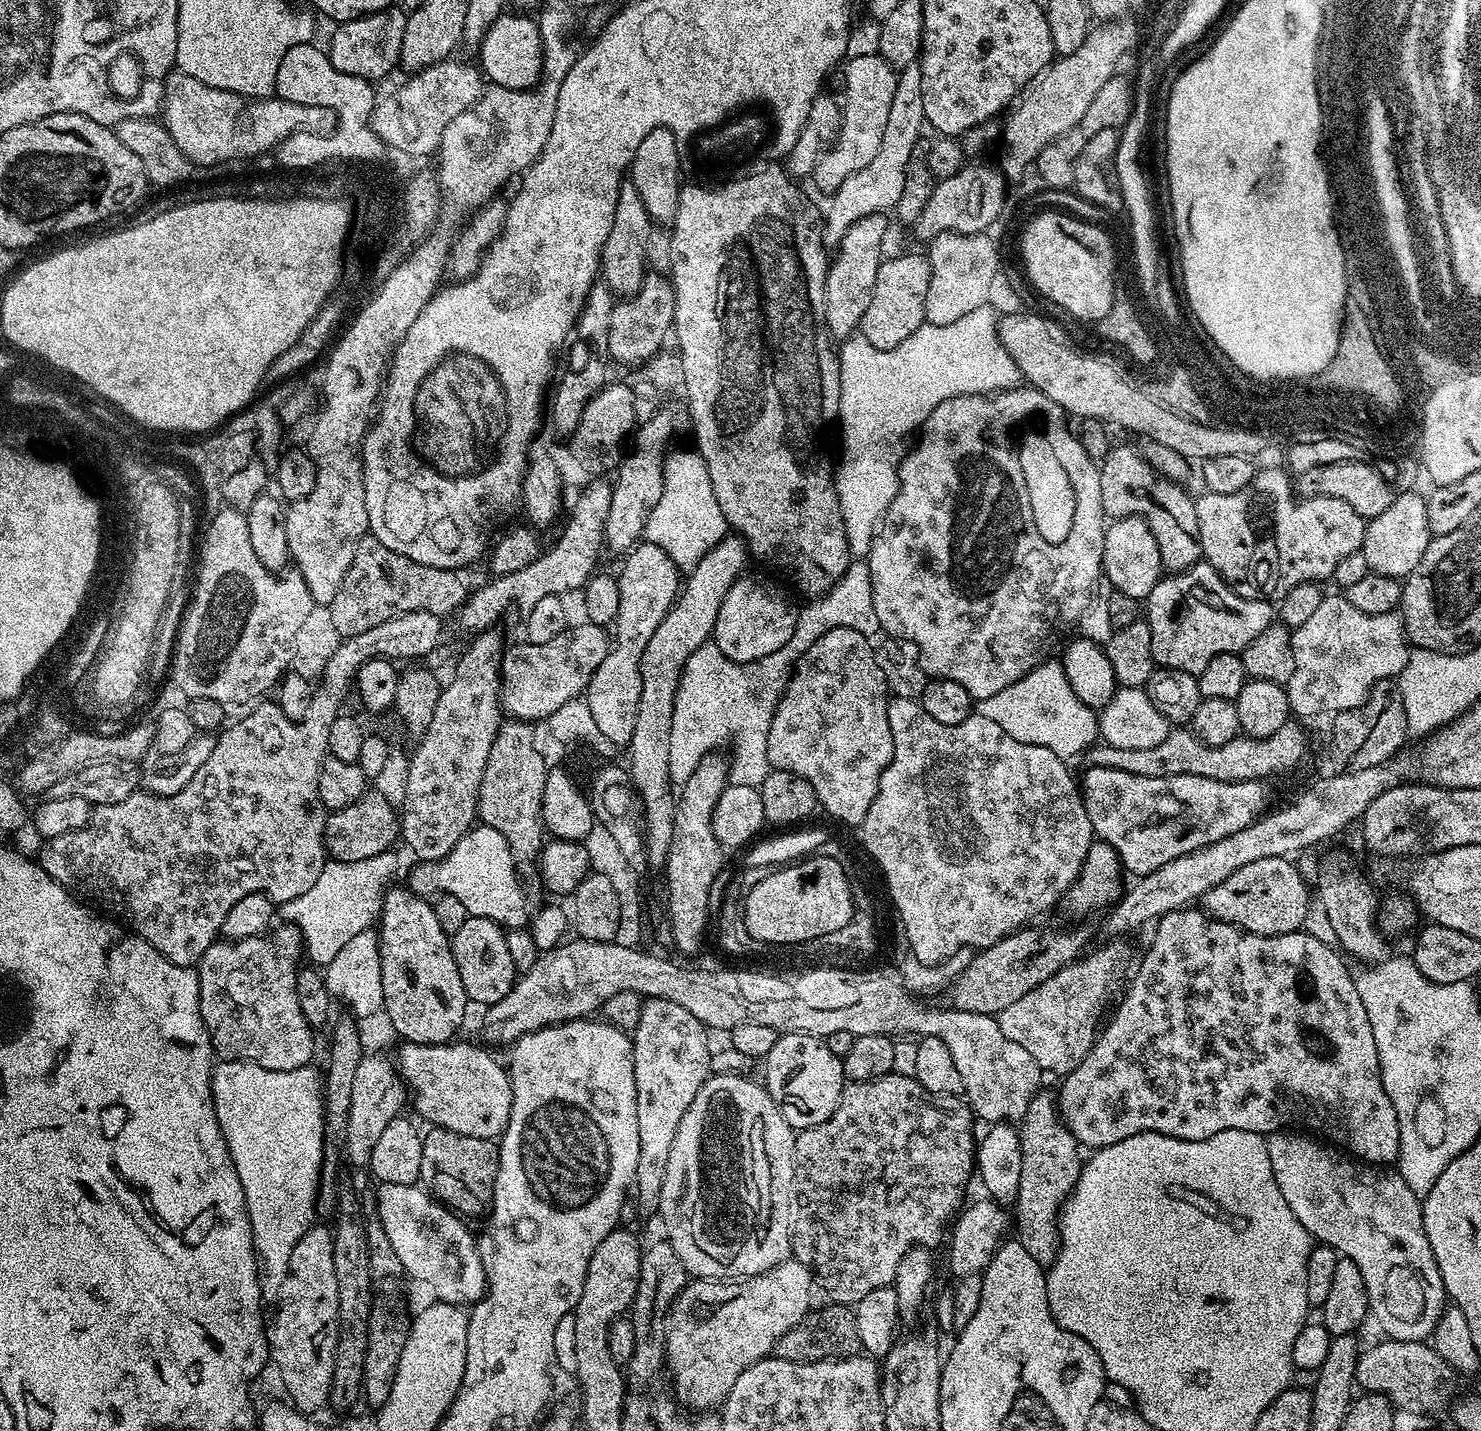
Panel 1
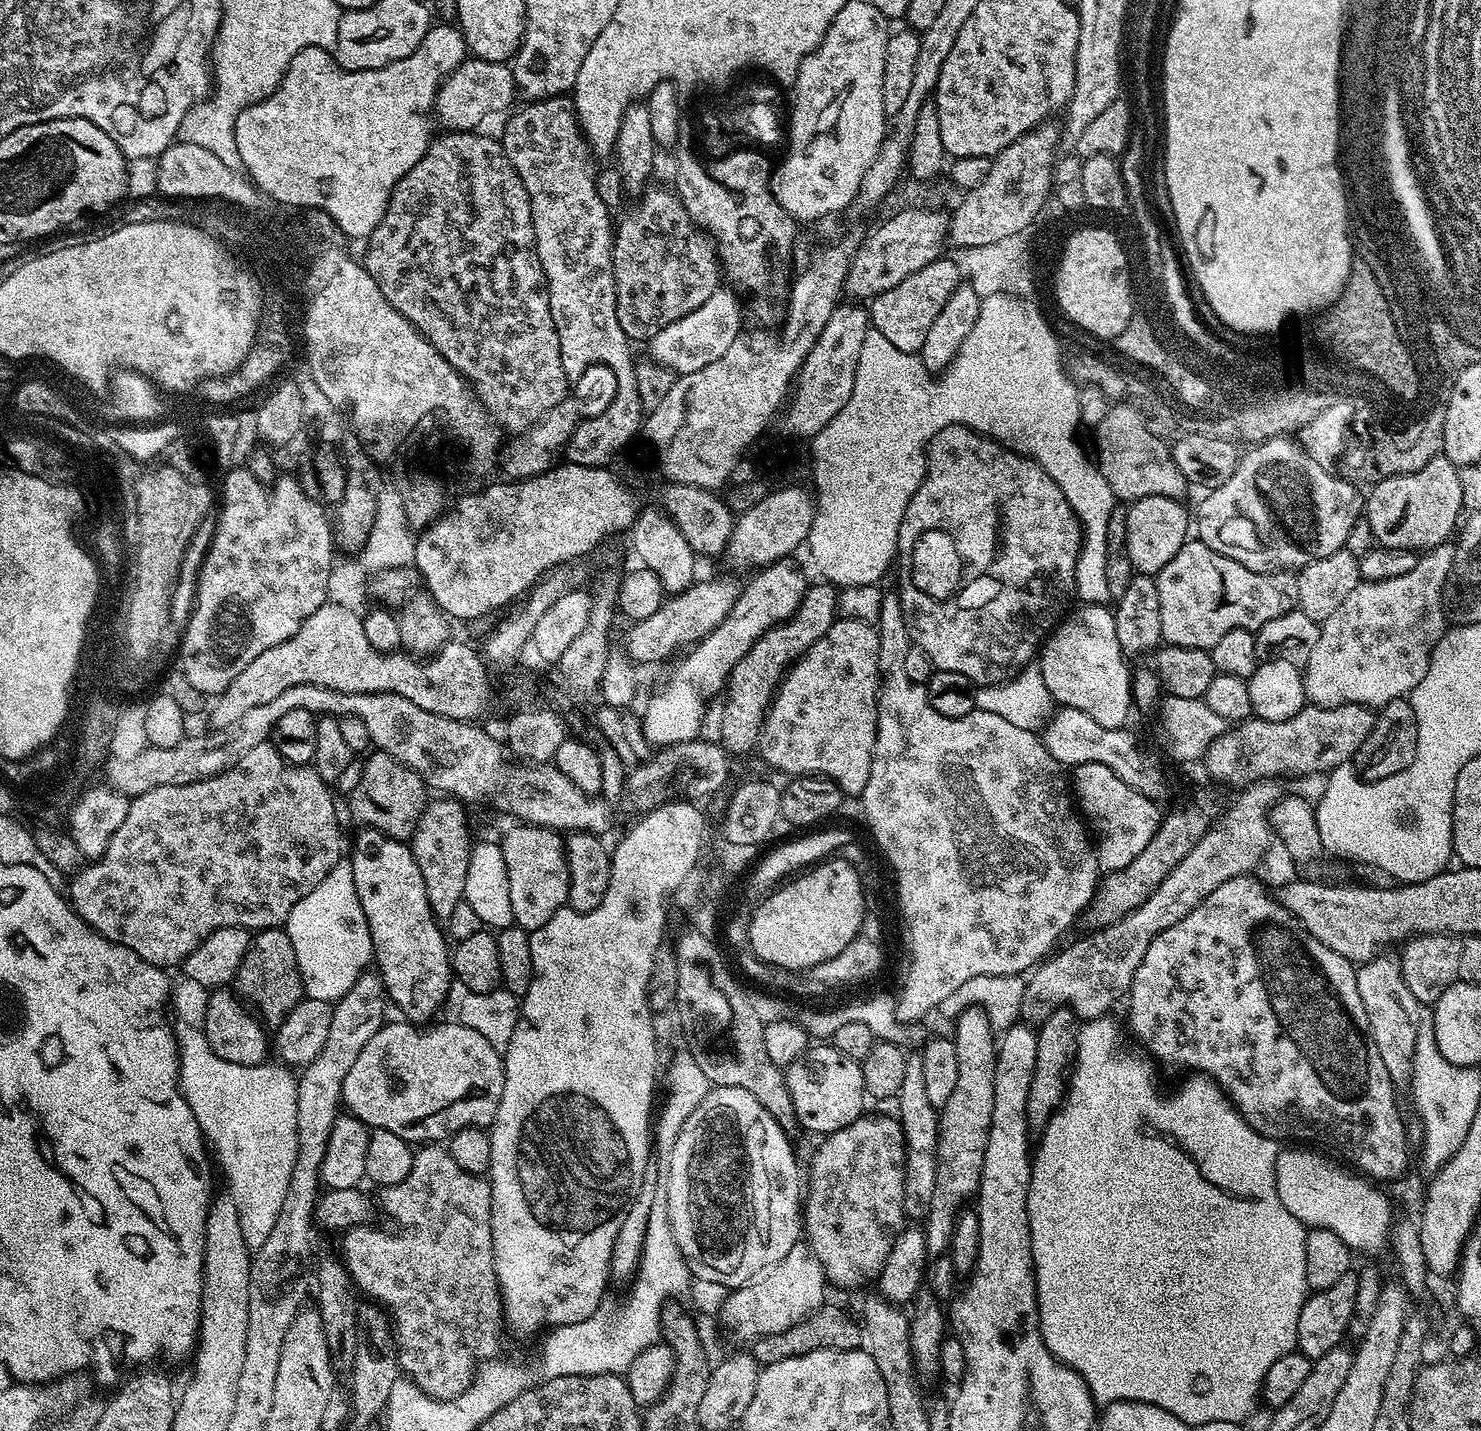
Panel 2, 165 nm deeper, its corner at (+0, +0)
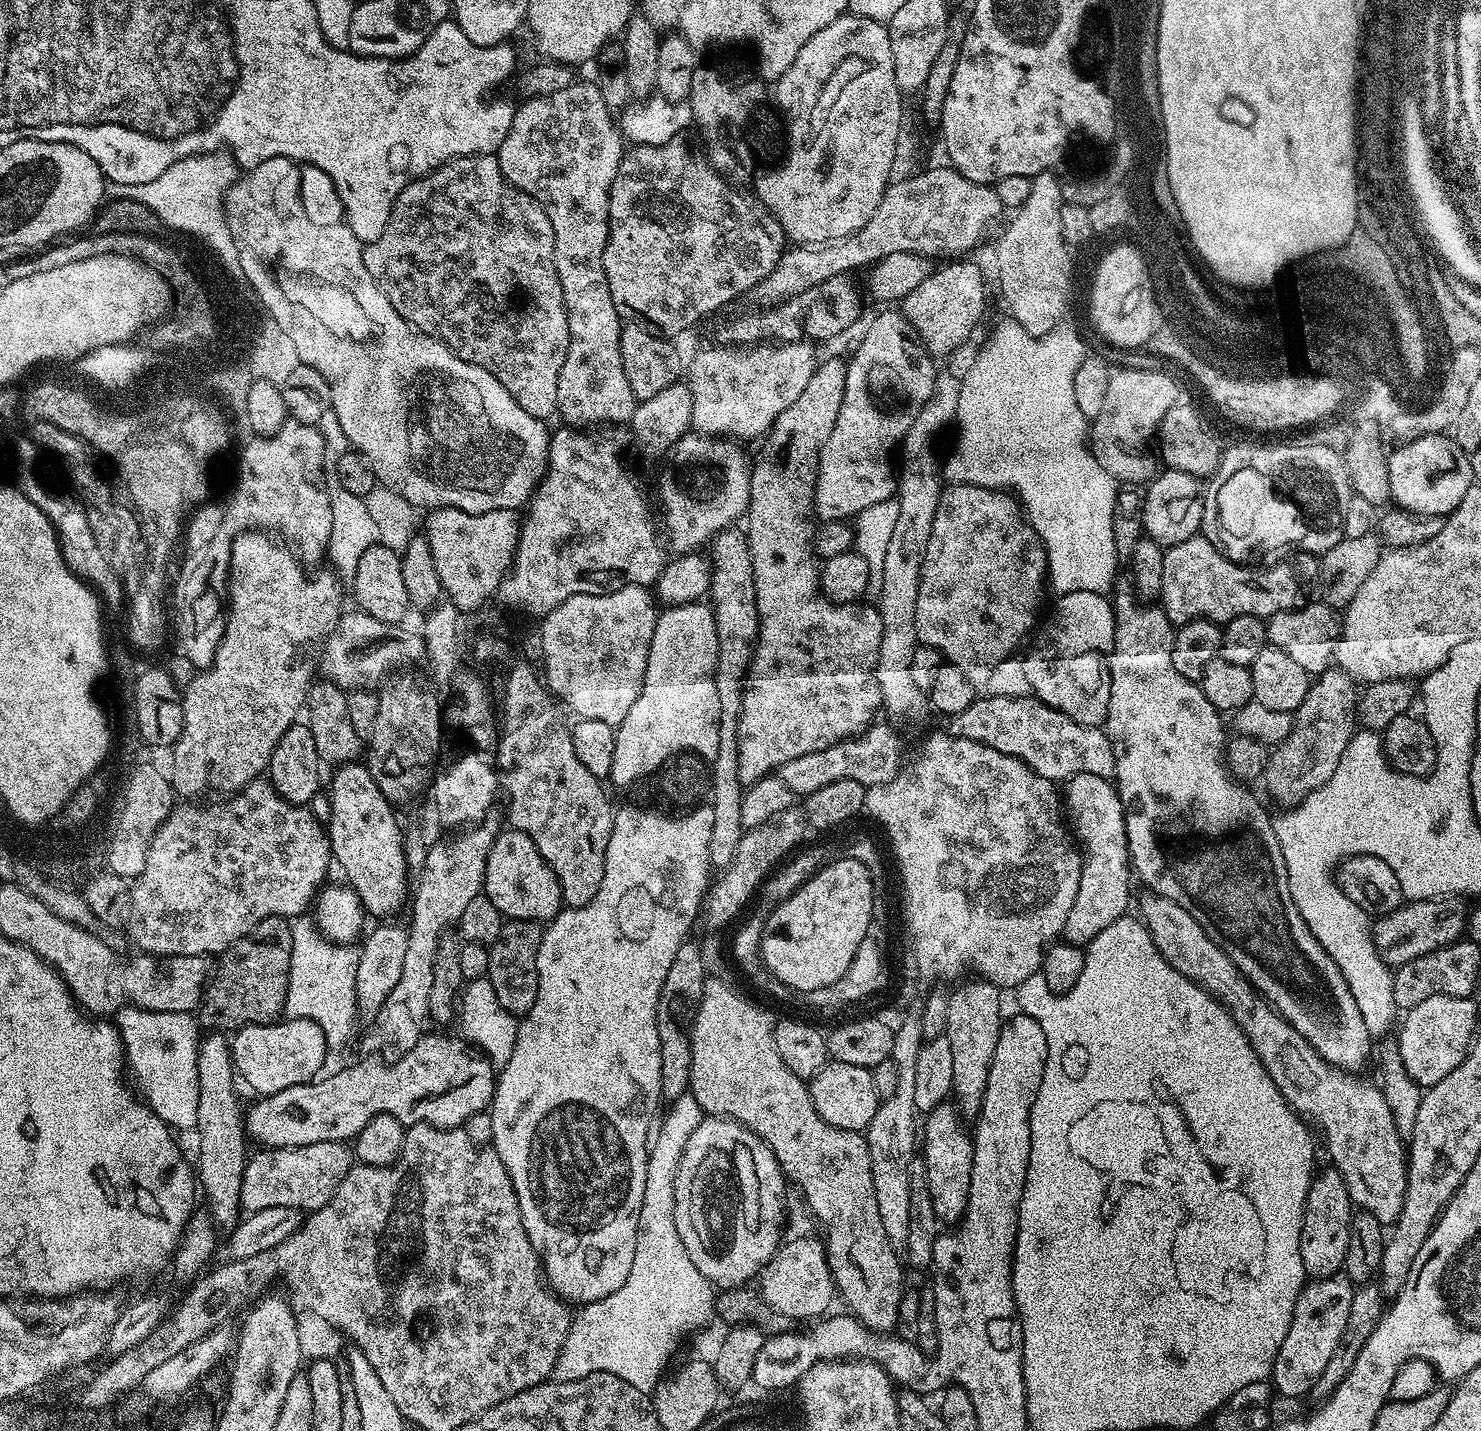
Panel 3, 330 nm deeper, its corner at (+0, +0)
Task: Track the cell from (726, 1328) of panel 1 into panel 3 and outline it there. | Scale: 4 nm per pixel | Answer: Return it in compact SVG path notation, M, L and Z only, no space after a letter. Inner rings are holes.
M785 1239L777 1248L775 1256L761 1271L758 1283L760 1283L758 1291L768 1305L778 1310L778 1314L791 1316L796 1322L823 1317L829 1311L827 1308L832 1304L832 1292L834 1296L828 1253L825 1252L824 1245L819 1239Z

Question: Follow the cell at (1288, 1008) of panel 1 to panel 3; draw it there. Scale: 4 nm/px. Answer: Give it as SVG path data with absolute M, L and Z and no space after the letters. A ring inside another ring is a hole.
M1120 578L1115 581L1114 595L1111 597L1113 609L1116 614L1116 629L1114 630L1114 646L1108 657L1108 669L1110 670L1110 706L1106 721L1106 733L1112 744L1114 762L1116 763L1114 787L1120 795L1120 801L1124 807L1124 825L1126 826L1126 838L1128 839L1128 854L1131 867L1140 875L1140 880L1145 884L1149 893L1164 896L1168 900L1178 902L1182 910L1189 912L1195 920L1206 930L1208 937L1217 941L1221 948L1227 950L1232 961L1240 967L1244 977L1254 985L1258 991L1288 1023L1298 1030L1298 1034L1308 1037L1308 1041L1315 1046L1316 1052L1323 1060L1335 1068L1341 1068L1344 1072L1353 1074L1363 1073L1363 1068L1368 1064L1368 1055L1373 1055L1374 1037L1372 1031L1366 1026L1362 1016L1362 1010L1358 1008L1355 995L1348 989L1348 983L1340 968L1326 954L1326 950L1314 938L1314 934L1308 928L1307 922L1298 914L1298 906L1294 906L1292 897L1292 881L1286 866L1286 858L1282 854L1280 839L1276 837L1276 825L1273 817L1268 817L1264 804L1251 792L1247 783L1241 782L1228 771L1226 763L1226 735L1224 736L1224 724L1222 714L1206 698L1206 694L1200 689L1199 683L1194 680L1182 678L1178 670L1174 670L1174 662L1170 662L1170 650L1172 649L1172 633L1174 626L1168 621L1163 607L1153 606L1148 602L1141 602L1131 579Z

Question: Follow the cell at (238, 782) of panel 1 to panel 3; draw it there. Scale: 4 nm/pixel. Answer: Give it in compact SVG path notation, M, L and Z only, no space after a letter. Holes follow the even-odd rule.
M257 778L251 780L245 788L241 788L239 792L229 795L221 804L212 804L209 808L199 808L199 803L196 802L180 802L173 807L172 813L166 818L166 822L162 822L162 826L154 834L154 838L150 842L148 847L148 853L146 854L146 866L142 866L142 870L138 875L131 881L130 884L130 919L127 921L126 929L128 928L127 935L130 937L132 935L132 940L137 944L139 951L144 954L151 954L154 956L207 956L211 957L213 954L219 954L226 951L227 948L232 947L234 942L238 942L238 938L242 938L246 934L250 934L250 930L254 930L254 926L258 926L258 922L262 922L267 916L283 916L285 918L296 918L301 914L307 913L309 911L310 905L313 903L314 897L317 895L318 889L325 883L324 879L328 876L328 863L331 865L333 863L334 857L332 854L332 845L328 842L328 834L325 825L314 818L311 807L305 806L303 804L291 804L290 801L286 801L276 792L272 781L267 778Z

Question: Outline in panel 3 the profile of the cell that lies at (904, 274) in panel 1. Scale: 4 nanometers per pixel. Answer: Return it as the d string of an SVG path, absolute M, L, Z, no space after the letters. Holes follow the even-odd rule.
M968 258L948 262L945 268L937 267L915 290L910 290L902 302L902 315L912 327L917 340L929 356L948 356L968 340L984 312L984 276Z

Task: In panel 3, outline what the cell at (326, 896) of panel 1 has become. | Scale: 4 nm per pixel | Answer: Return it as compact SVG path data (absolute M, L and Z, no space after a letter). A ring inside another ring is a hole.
M300 918L292 924L290 982L283 1015L294 1019L312 1019L325 1032L329 1049L340 1048L352 1036L352 1019L358 1016L356 1007L355 947L328 939L311 919Z

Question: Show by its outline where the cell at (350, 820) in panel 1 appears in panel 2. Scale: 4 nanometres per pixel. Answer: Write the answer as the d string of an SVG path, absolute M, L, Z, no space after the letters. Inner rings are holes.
M373 751L367 759L363 761L363 778L358 786L350 789L349 796L352 797L348 800L348 808L353 818L364 828L376 828L379 832L388 833L390 840L411 841L430 800L424 789L425 777L386 752Z

